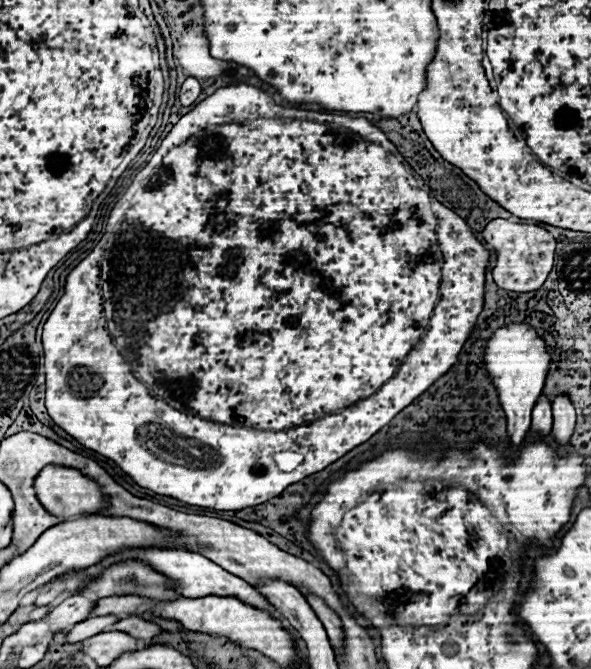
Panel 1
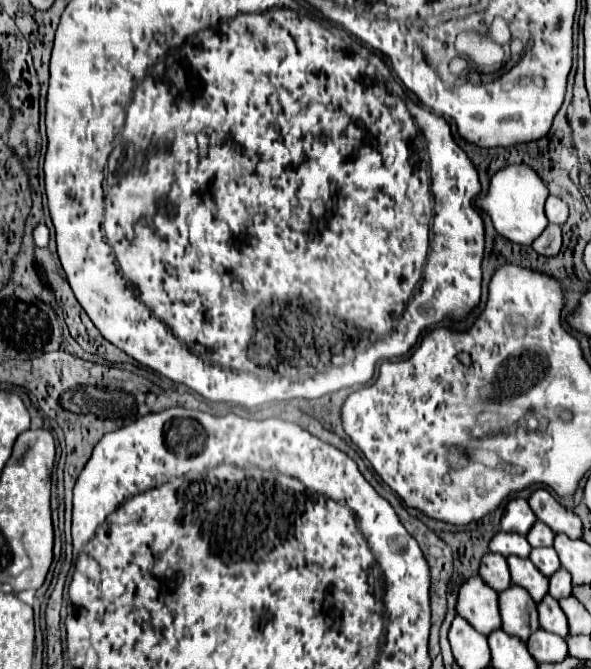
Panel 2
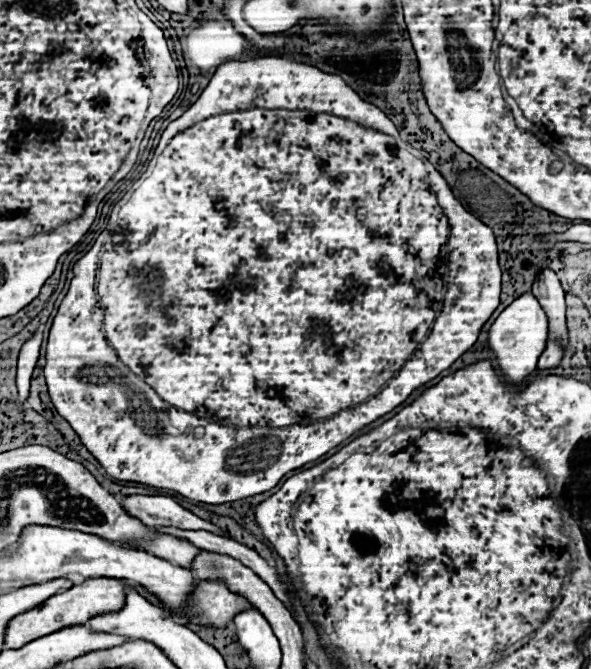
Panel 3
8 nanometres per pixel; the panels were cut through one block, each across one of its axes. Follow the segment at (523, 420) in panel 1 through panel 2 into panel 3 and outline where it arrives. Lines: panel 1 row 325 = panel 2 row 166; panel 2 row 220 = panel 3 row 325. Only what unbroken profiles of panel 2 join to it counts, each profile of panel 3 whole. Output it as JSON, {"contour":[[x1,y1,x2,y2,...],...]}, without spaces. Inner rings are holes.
{"contour":[[532,292,522,294,516,298,492,324,488,344,496,352,500,370,504,378,510,384,520,384,524,378,536,370,536,362,546,348,546,336,548,336,548,318,540,306,540,302,534,298]]}

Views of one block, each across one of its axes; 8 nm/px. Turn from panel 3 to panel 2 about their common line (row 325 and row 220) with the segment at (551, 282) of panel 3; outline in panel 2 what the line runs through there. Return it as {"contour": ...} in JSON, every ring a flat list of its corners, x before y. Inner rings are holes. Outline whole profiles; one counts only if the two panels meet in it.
{"contour":[[548,196,546,200,546,218,550,224,564,224,568,218,568,206,564,200,556,196]]}

